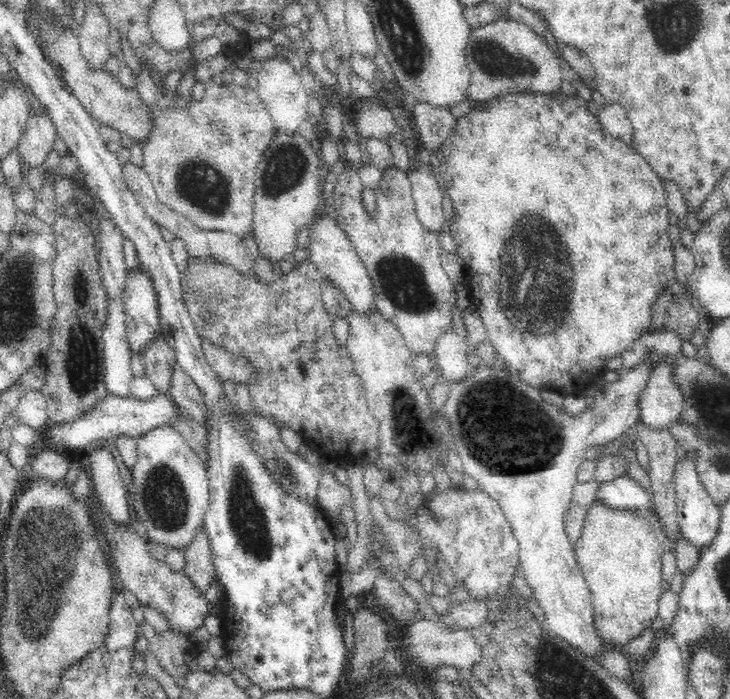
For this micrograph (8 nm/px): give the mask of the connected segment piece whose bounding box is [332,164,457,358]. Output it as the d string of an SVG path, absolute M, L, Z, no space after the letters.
M396 164L383 170L380 188L375 192L377 210L374 215L370 215L364 207L362 192L365 187L359 174L353 168L346 168L339 174L332 198L334 198L338 224L346 232L347 238L372 279L376 310L403 335L404 341L414 356L428 354L433 358L438 338L454 326L454 318L457 314L452 308L456 302L454 289L456 283L448 277L441 266L443 248L438 233L425 230L418 219L412 184L407 173Z

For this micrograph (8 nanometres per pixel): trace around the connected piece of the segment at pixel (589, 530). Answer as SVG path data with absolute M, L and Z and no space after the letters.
M598 499L592 503L592 506L587 510L582 534L577 546L575 547L575 555L577 563L579 564L580 570L583 572L587 587L589 588L592 597L592 610L594 626L603 644L616 644L622 648L624 645L629 645L635 638L638 638L646 629L652 628L652 619L659 615L659 602L661 594L663 593L663 586L665 585L662 579L662 555L666 550L662 549L662 542L658 540L656 536L656 523L650 516L644 513L639 513L633 509L628 510L614 510L613 508L606 507L606 505L600 503Z

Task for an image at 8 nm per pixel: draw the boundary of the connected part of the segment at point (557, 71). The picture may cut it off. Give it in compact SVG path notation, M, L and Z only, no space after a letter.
M498 17L492 23L489 22L487 25L482 25L476 29L470 30L466 50L464 52L464 58L466 59L466 65L468 65L468 69L470 69L470 82L469 86L466 90L466 99L473 100L473 101L488 101L492 98L498 98L510 93L534 93L534 94L550 94L560 92L561 90L561 83L563 82L562 77L562 68L559 63L559 59L554 54L553 50L548 48L548 44L546 40L539 36L526 24L523 24L515 19L503 18Z

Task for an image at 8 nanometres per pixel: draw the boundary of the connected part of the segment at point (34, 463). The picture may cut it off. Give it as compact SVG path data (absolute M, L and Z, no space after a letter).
M48 447L30 460L32 478L56 484L65 479L69 466L66 456L55 447Z

